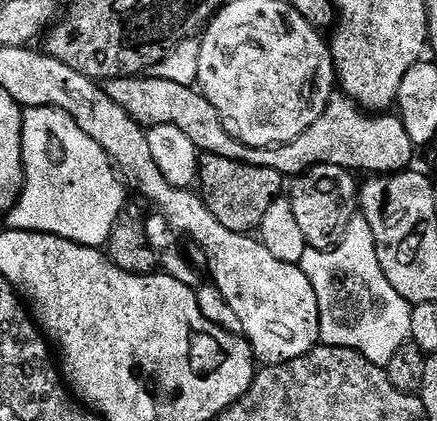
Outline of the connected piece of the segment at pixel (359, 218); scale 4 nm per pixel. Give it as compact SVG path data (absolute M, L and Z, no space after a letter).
M355 214L344 238L330 251L307 248L300 267L312 282L312 290L316 290L320 340L325 347L356 350L368 362L384 366L392 362L396 350L411 343L413 307L384 278L380 258L376 258L372 226L368 226L365 216Z

